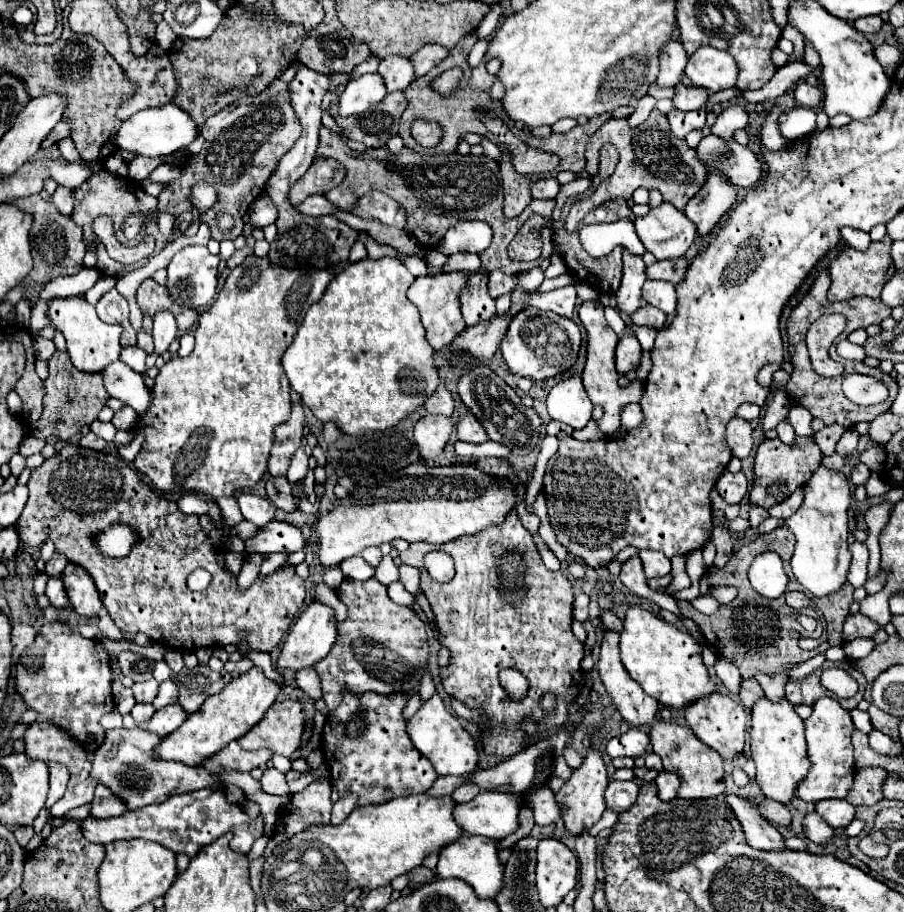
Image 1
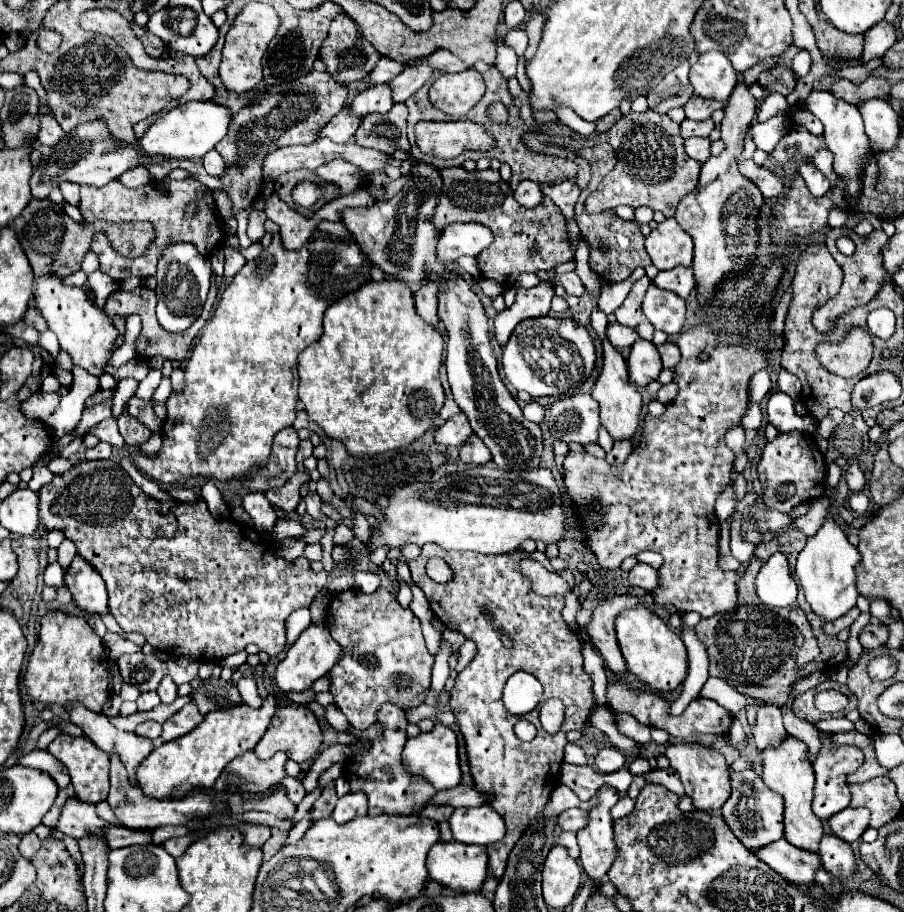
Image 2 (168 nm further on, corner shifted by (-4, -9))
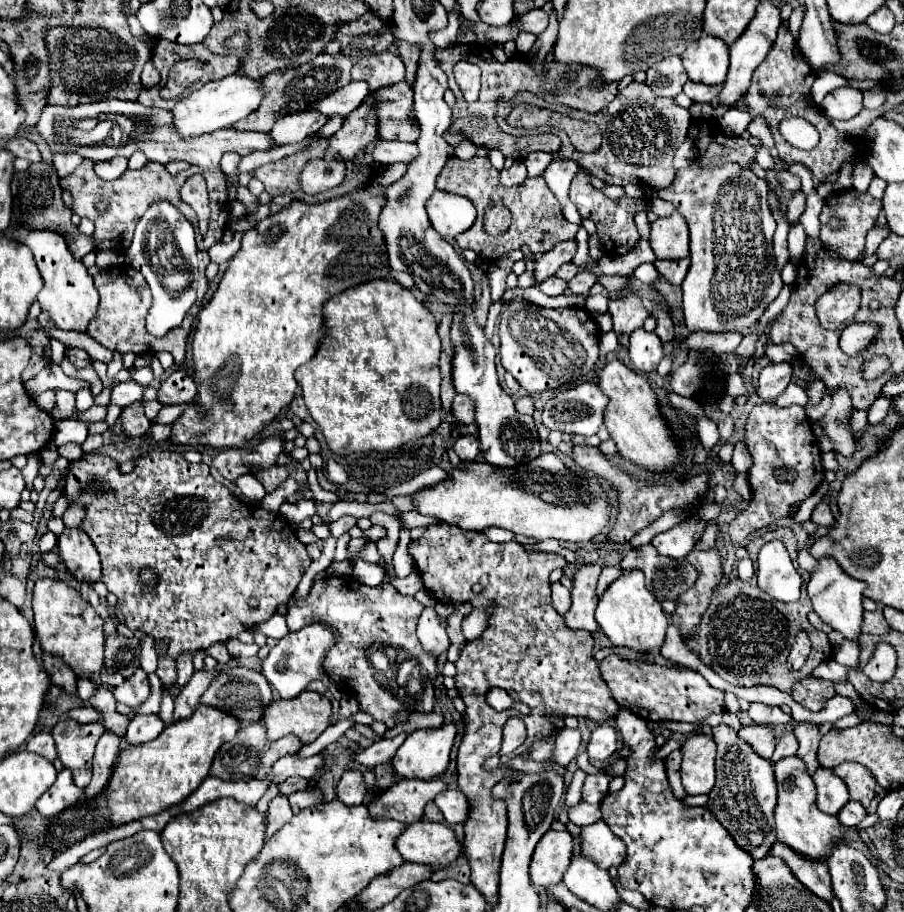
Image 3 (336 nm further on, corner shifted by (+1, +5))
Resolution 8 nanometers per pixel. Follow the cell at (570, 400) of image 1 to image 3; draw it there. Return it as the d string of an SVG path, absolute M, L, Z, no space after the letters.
M592 382L552 396L542 412L542 422L550 430L566 434L594 436L604 422L606 394Z

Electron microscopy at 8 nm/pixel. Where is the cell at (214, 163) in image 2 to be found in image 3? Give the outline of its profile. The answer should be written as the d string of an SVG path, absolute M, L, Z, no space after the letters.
M224 154L222 156L222 172L228 176L238 176L238 164L240 164L240 156L238 154Z

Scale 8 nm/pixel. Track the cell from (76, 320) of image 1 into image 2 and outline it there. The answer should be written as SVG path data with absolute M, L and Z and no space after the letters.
M53 274L35 280L35 294L37 294L37 308L47 320L47 328L57 334L61 348L73 358L73 364L85 368L93 376L105 374L105 368L109 366L109 360L121 336L119 330L111 324L109 316L105 316L95 304L87 300L83 288L63 286L59 278Z

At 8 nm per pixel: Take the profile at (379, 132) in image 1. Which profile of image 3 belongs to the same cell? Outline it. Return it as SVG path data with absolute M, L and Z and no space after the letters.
M406 82L378 90L374 100L378 102L378 132L382 140L418 140L420 128L410 120L410 114L414 114L412 88Z

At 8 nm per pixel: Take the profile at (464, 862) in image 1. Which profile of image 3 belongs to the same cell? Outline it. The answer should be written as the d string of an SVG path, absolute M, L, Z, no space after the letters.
M414 822L396 838L396 850L406 862L448 866L458 860L462 846L452 828L436 822Z

